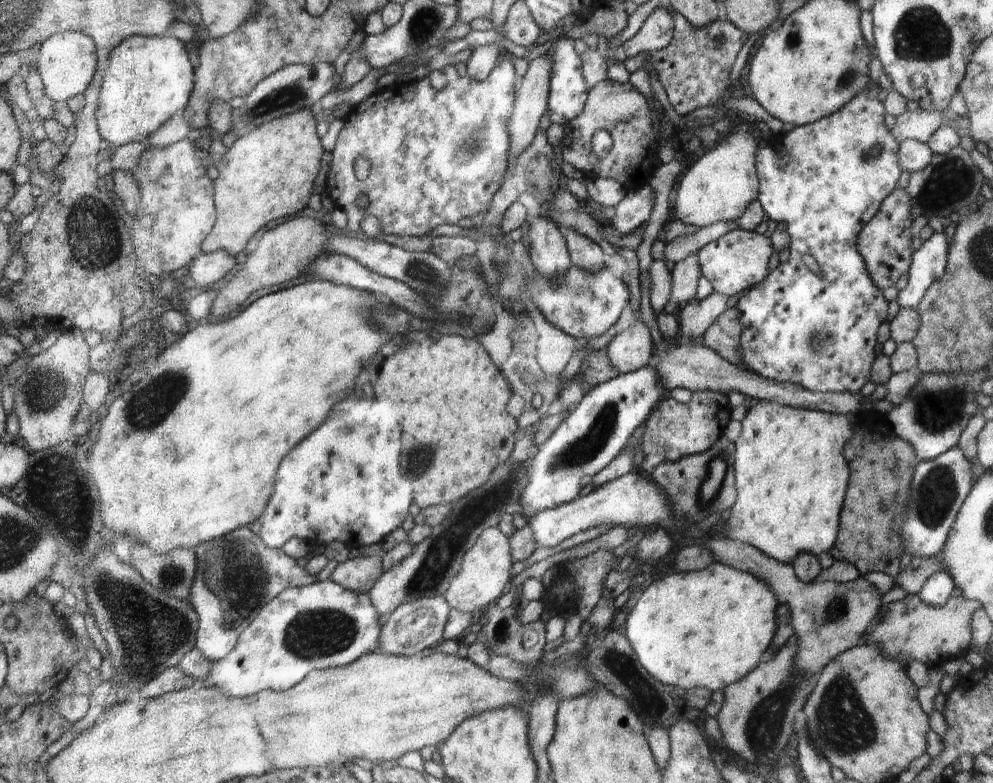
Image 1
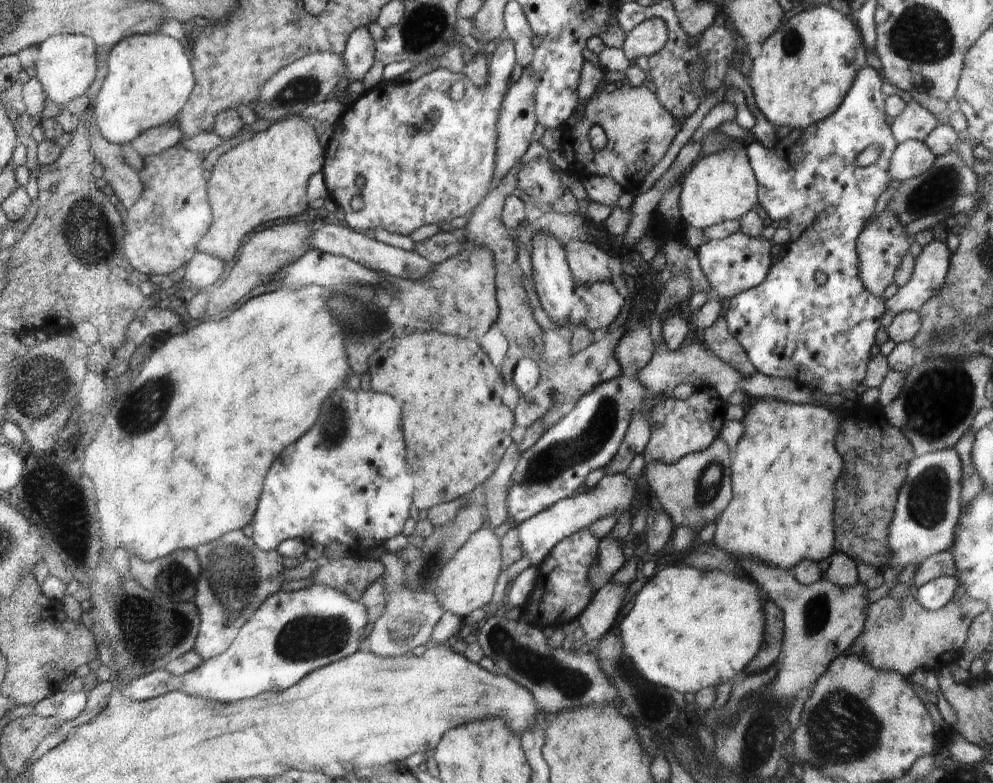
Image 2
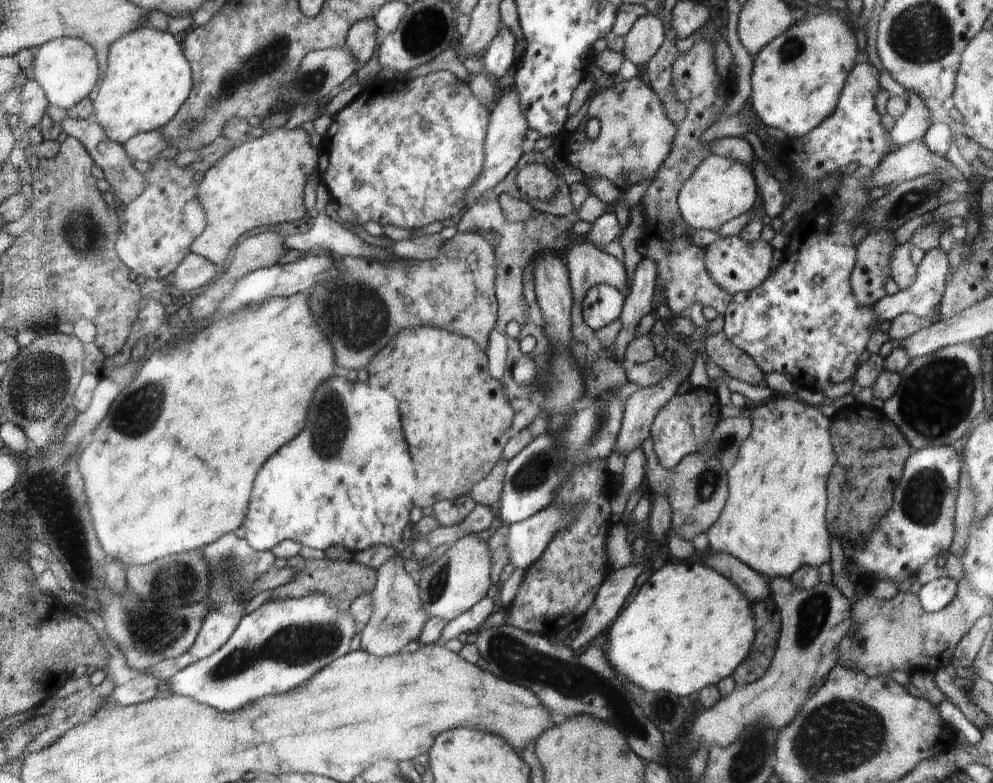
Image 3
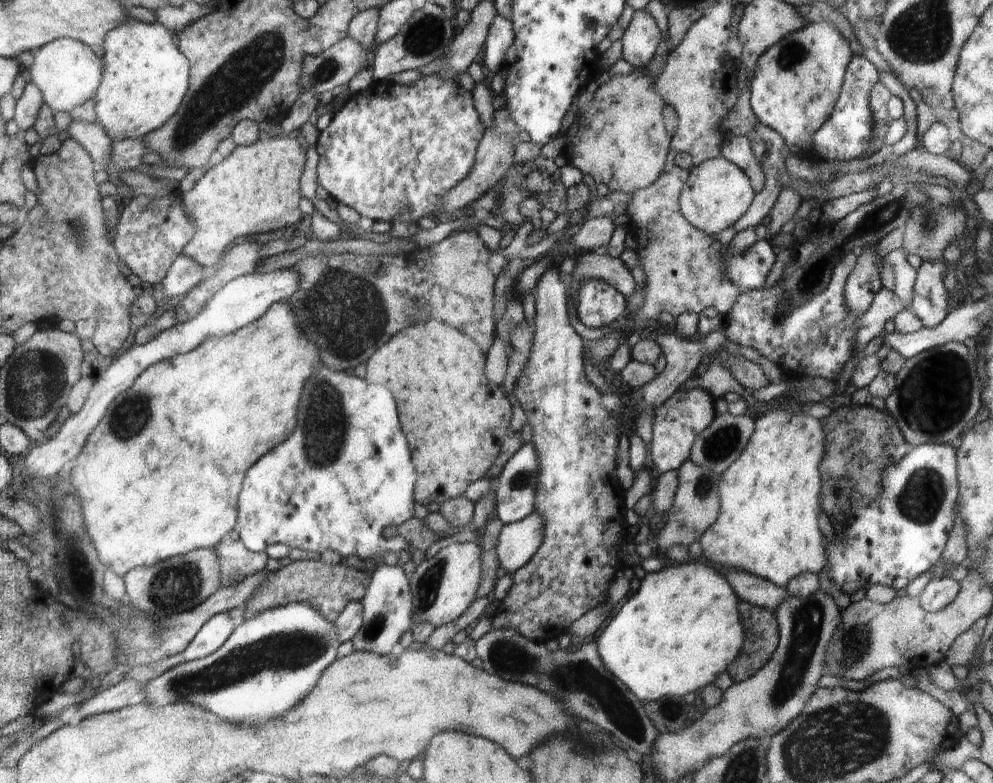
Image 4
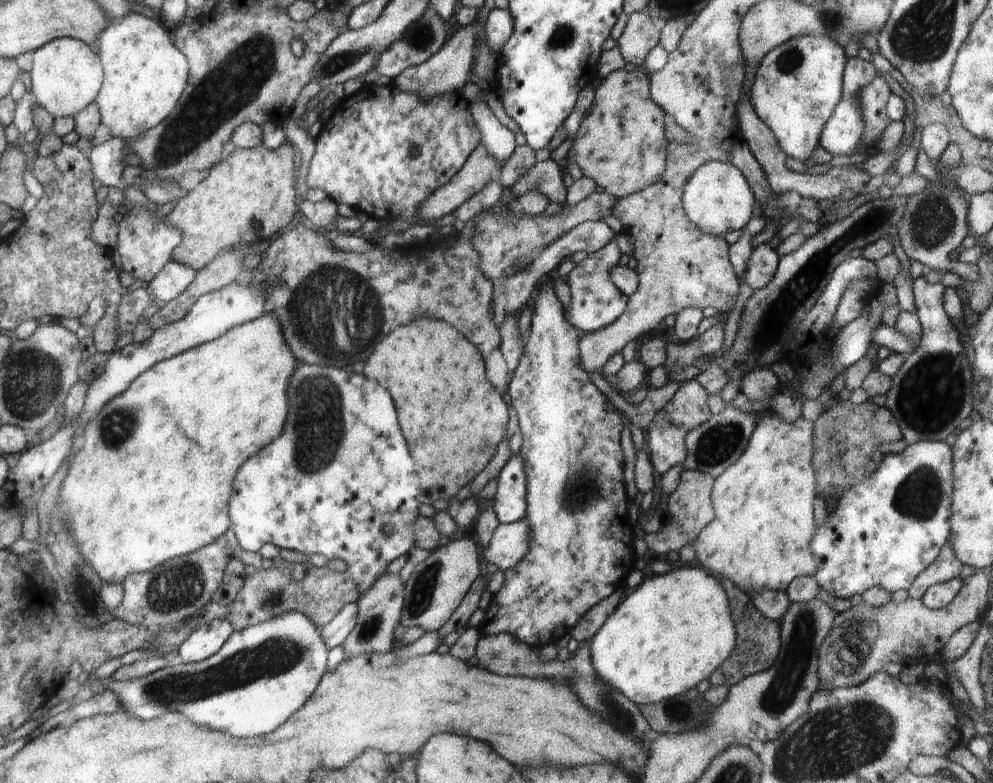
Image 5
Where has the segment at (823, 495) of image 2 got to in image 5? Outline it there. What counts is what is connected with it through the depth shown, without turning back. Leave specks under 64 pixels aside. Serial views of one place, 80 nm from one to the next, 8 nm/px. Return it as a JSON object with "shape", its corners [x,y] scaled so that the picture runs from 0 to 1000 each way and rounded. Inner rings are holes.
{"shape":[[[782,529],[769,531],[765,536],[755,558],[751,577],[741,593],[720,610],[716,628],[720,663],[699,692],[701,710],[709,725],[735,738],[749,756],[765,752],[791,755],[805,736],[820,734],[824,729],[816,705],[816,692],[822,679],[818,644],[822,633],[822,610],[818,600],[821,559],[819,539],[808,531],[799,542]]]}

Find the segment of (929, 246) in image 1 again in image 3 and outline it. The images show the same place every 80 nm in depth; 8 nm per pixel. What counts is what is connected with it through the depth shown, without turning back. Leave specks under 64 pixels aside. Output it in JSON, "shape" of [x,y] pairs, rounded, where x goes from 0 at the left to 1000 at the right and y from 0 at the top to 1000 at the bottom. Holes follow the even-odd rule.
{"shape":[[[941,317],[941,319],[935,319],[928,330],[928,335],[923,341],[922,358],[912,373],[904,373],[899,378],[890,378],[887,383],[884,383],[878,393],[880,398],[886,404],[886,409],[900,410],[903,406],[904,400],[916,400],[924,404],[928,409],[935,409],[935,414],[941,413],[943,409],[943,398],[947,398],[947,386],[951,381],[951,373],[954,370],[953,351],[955,350],[955,342],[957,342],[956,332],[947,319],[947,317]]]}

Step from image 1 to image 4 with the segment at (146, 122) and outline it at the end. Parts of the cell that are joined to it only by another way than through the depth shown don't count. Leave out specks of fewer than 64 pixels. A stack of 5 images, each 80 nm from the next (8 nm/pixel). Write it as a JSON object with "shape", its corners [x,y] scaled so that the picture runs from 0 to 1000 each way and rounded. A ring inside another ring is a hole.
{"shape":[[[129,22],[120,34],[109,40],[107,46],[104,105],[94,123],[98,155],[113,180],[143,178],[163,162],[179,140],[190,107],[189,75],[175,59],[167,34],[161,33],[160,28],[149,29]]]}

